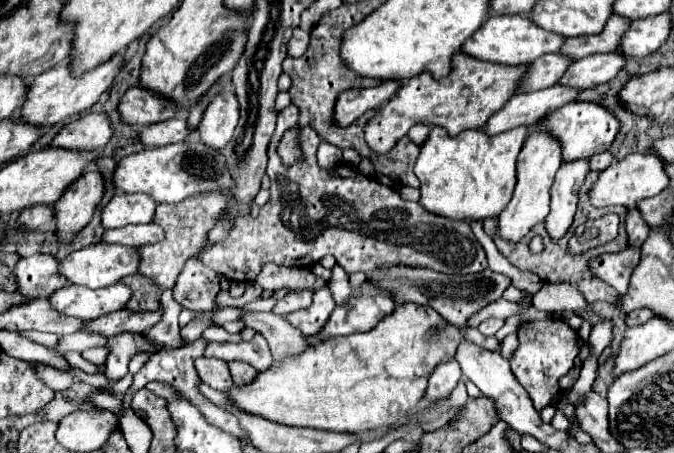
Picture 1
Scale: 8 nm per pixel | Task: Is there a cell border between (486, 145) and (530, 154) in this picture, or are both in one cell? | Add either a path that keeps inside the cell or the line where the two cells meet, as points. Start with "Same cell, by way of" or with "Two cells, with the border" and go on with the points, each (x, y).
Two cells, with the border (498, 217), (512, 198), (517, 181), (517, 160), (529, 130)

